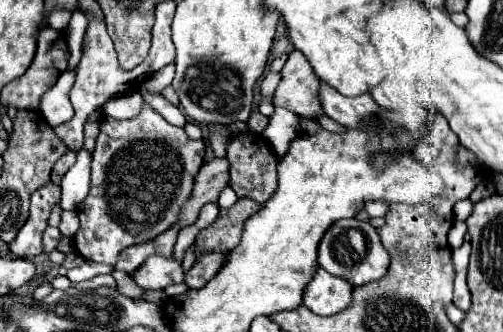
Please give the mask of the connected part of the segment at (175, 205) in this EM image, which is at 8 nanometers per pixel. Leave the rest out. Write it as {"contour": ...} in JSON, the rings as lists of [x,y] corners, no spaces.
{"contour":[[[145,105],[141,109],[141,115],[133,117],[131,121],[119,121],[111,117],[101,119],[101,135],[97,137],[91,163],[91,189],[81,203],[81,211],[77,211],[81,219],[81,227],[75,235],[77,253],[87,261],[115,265],[117,255],[125,247],[151,241],[171,227],[179,225],[181,207],[191,199],[195,175],[203,165],[203,155],[205,143],[201,139],[189,139],[181,127],[167,123],[149,105]]]}

